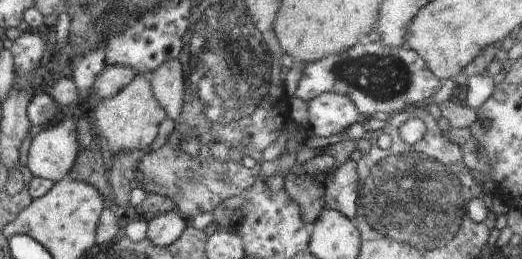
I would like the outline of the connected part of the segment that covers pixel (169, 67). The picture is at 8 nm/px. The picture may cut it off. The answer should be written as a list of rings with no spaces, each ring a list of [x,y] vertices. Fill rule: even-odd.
[[[179,58],[164,61],[156,71],[148,74],[152,85],[152,93],[158,103],[164,107],[167,117],[176,121],[183,112],[184,103],[184,75]]]

